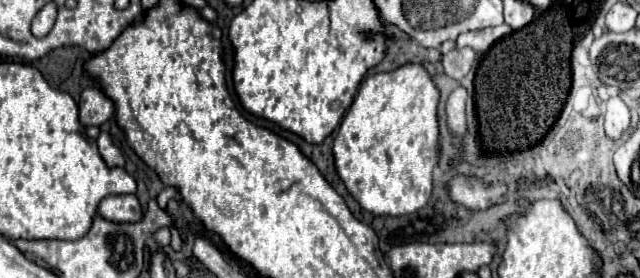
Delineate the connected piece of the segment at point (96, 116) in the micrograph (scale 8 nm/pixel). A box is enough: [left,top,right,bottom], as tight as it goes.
[79,88,113,126]

